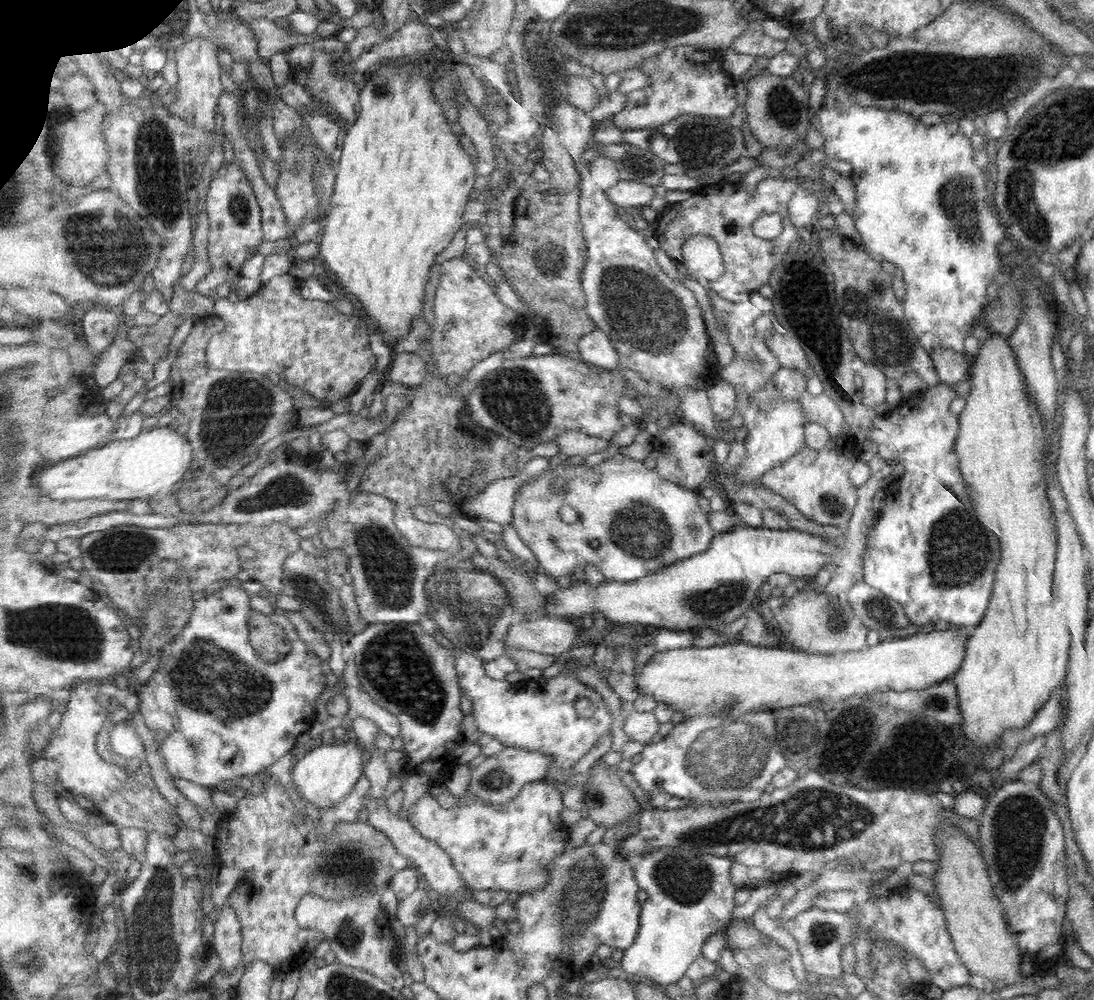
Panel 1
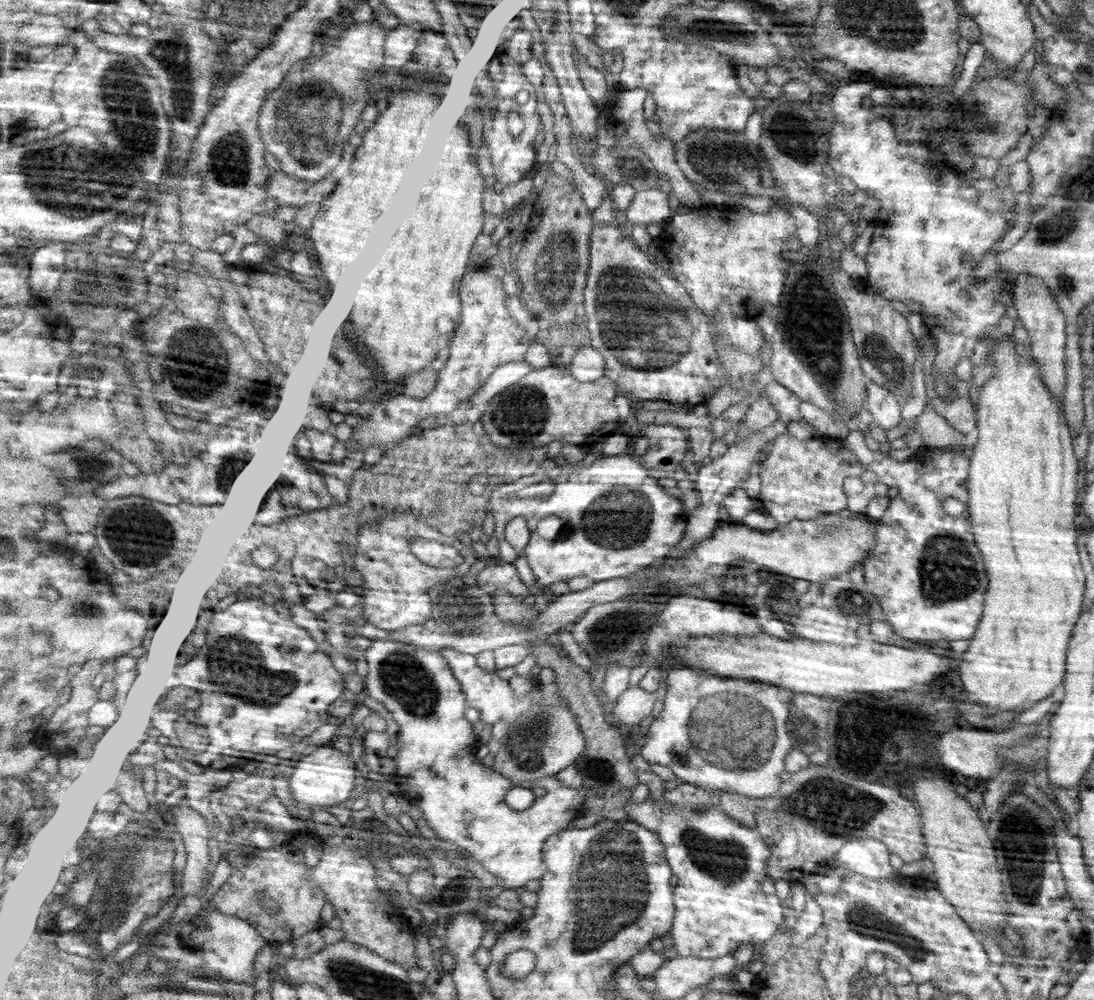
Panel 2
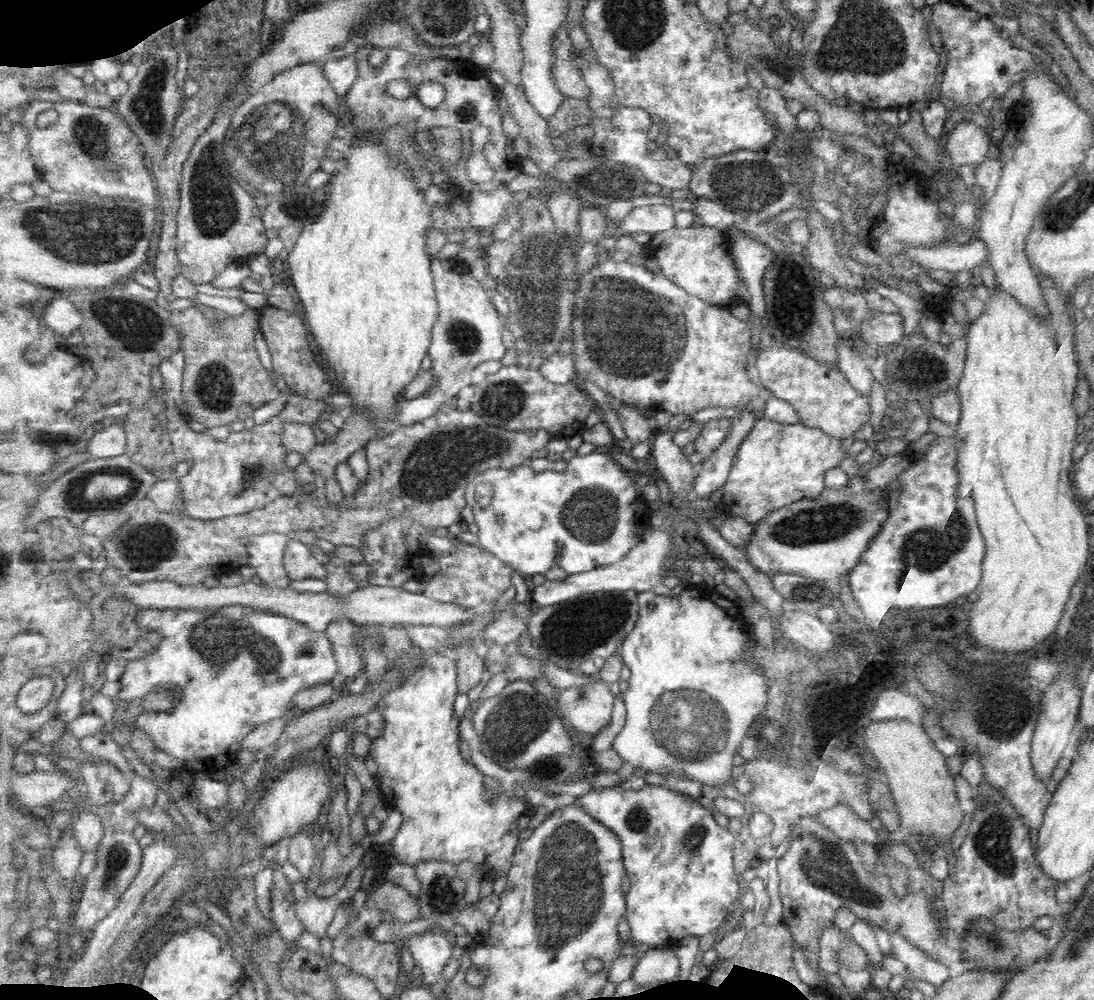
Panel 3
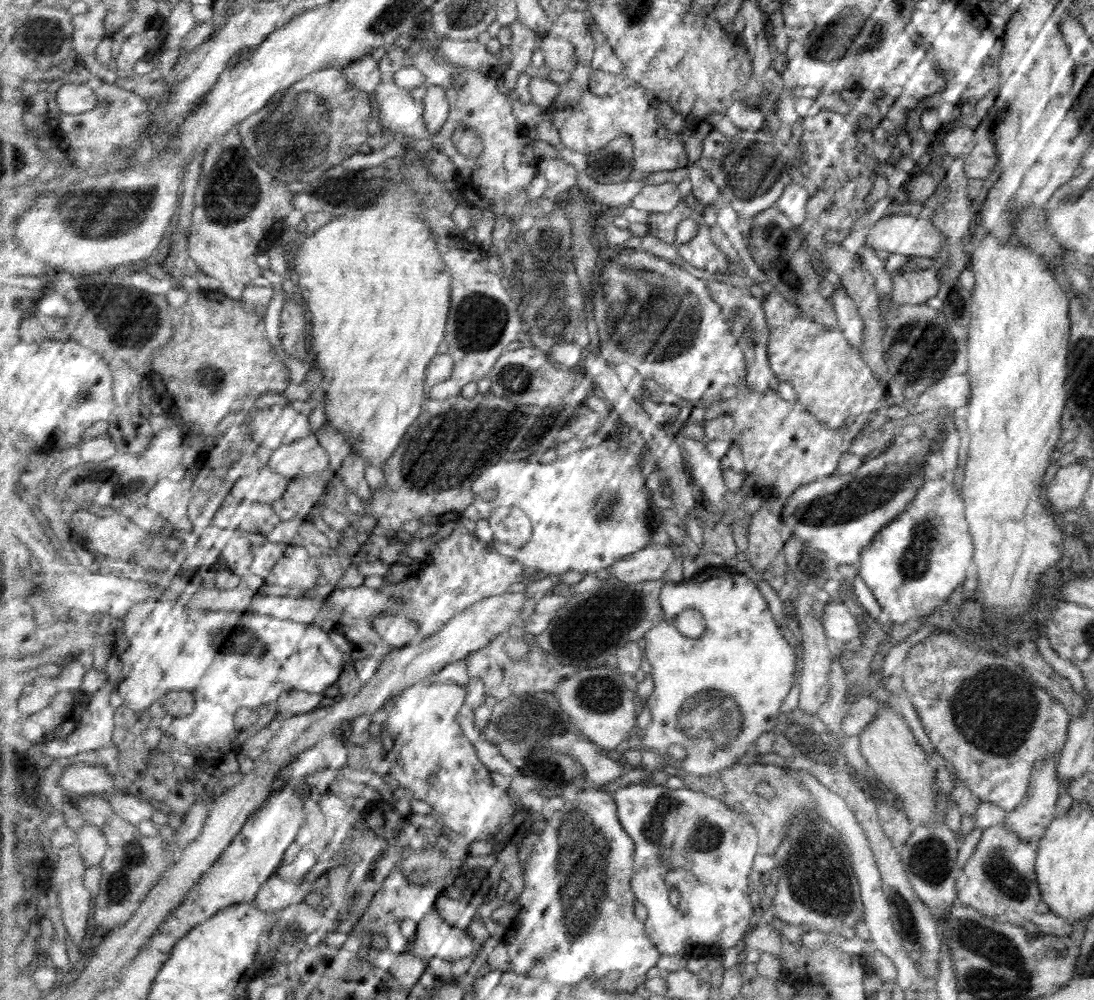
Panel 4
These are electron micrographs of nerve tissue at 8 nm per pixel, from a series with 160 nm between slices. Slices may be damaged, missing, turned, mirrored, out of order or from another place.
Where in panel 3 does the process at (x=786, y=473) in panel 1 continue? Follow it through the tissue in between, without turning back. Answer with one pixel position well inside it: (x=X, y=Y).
(x=777, y=465)

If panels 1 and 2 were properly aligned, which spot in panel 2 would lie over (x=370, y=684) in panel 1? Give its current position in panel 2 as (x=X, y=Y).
(x=379, y=688)

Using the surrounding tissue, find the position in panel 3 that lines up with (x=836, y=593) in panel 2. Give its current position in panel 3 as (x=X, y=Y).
(x=808, y=589)

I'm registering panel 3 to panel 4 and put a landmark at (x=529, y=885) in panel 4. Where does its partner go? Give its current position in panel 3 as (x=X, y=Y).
(x=510, y=884)

